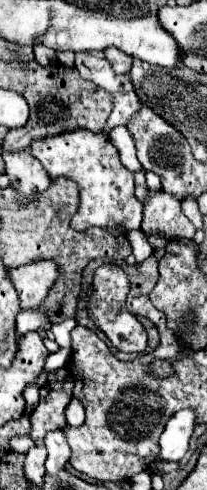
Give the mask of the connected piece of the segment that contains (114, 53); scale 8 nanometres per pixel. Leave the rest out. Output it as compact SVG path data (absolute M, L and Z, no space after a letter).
M109 48L105 50L105 56L109 58L109 62L113 64L113 70L119 72L119 74L125 74L131 70L131 64L133 64L133 56L125 54L123 50L119 48Z

